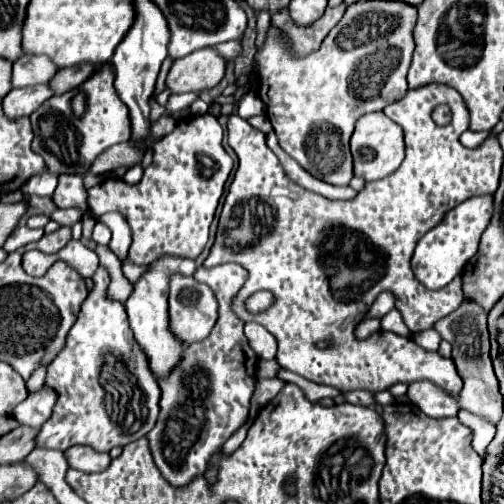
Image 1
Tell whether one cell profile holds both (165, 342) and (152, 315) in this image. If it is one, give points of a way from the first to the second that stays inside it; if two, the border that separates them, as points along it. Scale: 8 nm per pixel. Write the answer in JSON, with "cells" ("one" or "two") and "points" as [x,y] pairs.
{"cells":"one","points":[[152,338]]}

